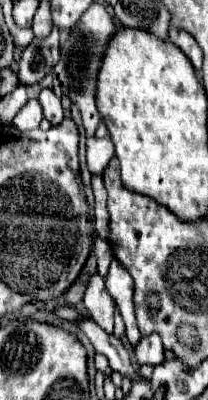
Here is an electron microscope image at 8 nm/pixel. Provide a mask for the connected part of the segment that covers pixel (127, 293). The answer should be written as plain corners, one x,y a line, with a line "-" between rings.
113,260
109,266
109,272
105,276
105,288
113,296
117,310
123,316
129,344
137,344
141,334
135,322
135,302
133,302
135,286
133,286
133,278
127,274
127,270
117,260

